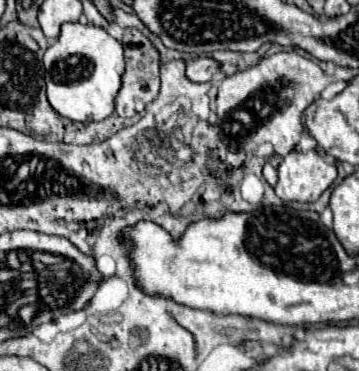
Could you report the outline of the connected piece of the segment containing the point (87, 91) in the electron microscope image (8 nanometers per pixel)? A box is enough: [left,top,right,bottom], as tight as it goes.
[44,23,124,121]

